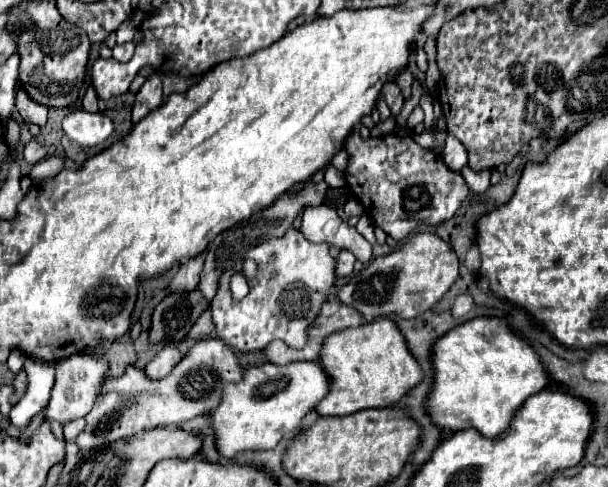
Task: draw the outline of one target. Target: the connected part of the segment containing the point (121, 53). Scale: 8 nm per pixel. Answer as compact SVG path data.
M126 42L126 44L116 44L112 48L112 56L118 60L118 62L128 62L134 54L134 42Z

